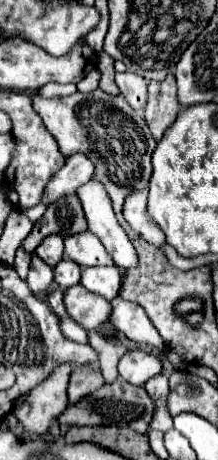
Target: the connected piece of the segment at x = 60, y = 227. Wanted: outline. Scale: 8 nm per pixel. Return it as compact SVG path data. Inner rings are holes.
M64 195L58 201L54 201L48 211L42 215L40 221L34 223L32 233L22 243L26 251L34 251L44 237L48 235L62 235L70 237L76 233L86 231L86 217L82 211L82 205L76 195Z

